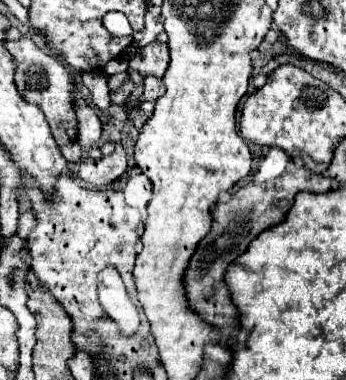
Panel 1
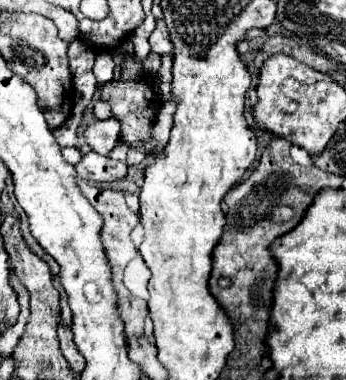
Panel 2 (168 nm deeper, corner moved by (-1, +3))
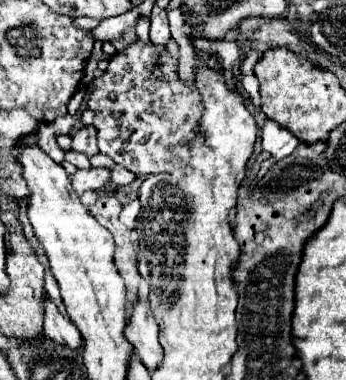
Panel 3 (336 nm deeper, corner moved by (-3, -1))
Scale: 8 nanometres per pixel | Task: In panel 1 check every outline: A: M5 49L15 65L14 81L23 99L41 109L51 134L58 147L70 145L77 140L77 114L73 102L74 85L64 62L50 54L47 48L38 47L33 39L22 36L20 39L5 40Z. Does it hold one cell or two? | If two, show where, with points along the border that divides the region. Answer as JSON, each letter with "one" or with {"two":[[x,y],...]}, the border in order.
{"A":"one"}

